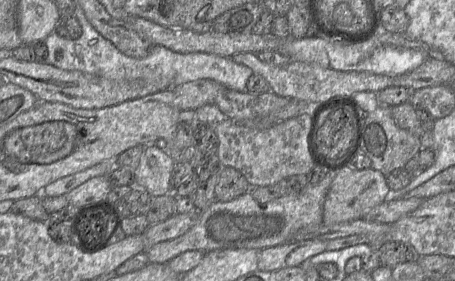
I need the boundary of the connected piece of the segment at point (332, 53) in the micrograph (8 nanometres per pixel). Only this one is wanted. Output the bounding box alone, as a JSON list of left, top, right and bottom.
[275,31,429,75]

